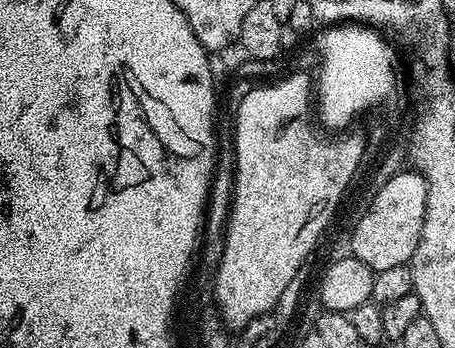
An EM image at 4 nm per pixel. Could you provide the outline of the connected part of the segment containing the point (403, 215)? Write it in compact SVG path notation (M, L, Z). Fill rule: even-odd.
M402 171L393 175L363 209L364 213L360 215L359 222L351 233L350 252L376 273L389 271L389 267L407 265L421 239L426 202L427 184L420 173Z

